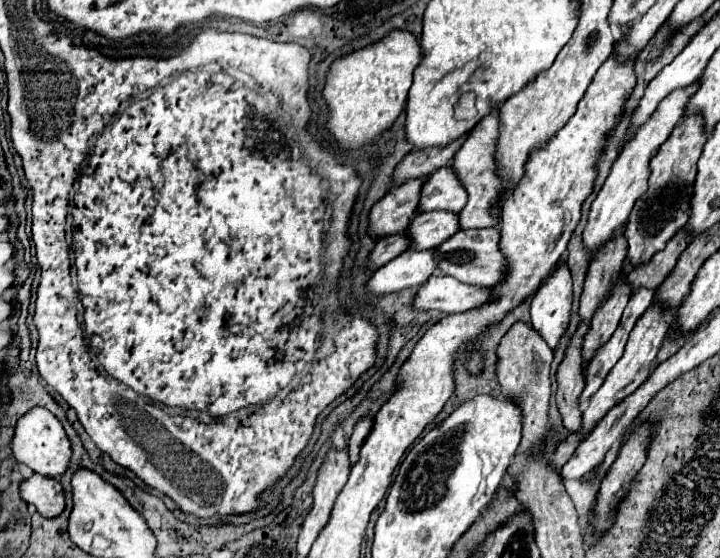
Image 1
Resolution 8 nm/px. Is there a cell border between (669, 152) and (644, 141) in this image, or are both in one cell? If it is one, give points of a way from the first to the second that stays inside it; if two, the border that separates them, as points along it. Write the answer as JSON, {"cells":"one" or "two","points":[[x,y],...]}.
{"cells":"two","points":[[628,221],[634,203],[647,191],[650,161],[656,156],[660,147],[668,140],[674,127],[682,120],[686,111]]}

